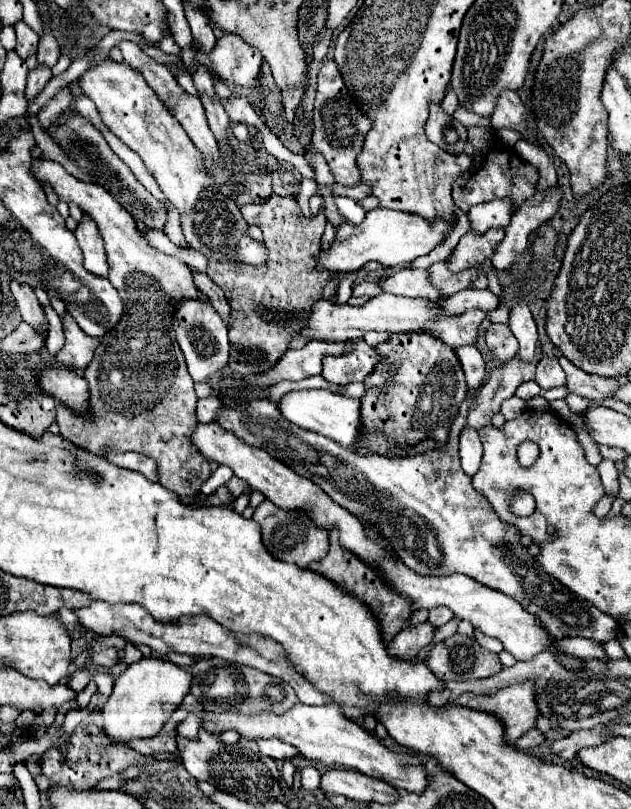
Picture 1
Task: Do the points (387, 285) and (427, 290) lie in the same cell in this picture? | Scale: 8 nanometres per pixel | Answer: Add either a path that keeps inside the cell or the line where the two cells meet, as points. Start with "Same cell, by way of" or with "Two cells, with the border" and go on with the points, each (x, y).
Same cell, by way of (407, 290)

